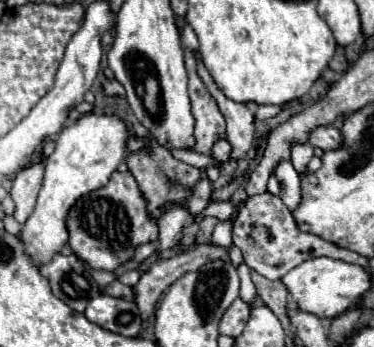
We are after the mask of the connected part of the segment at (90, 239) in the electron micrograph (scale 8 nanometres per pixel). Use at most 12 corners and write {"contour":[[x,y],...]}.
{"contour":[[129,171],[69,211],[69,247],[115,271],[157,239]]}

